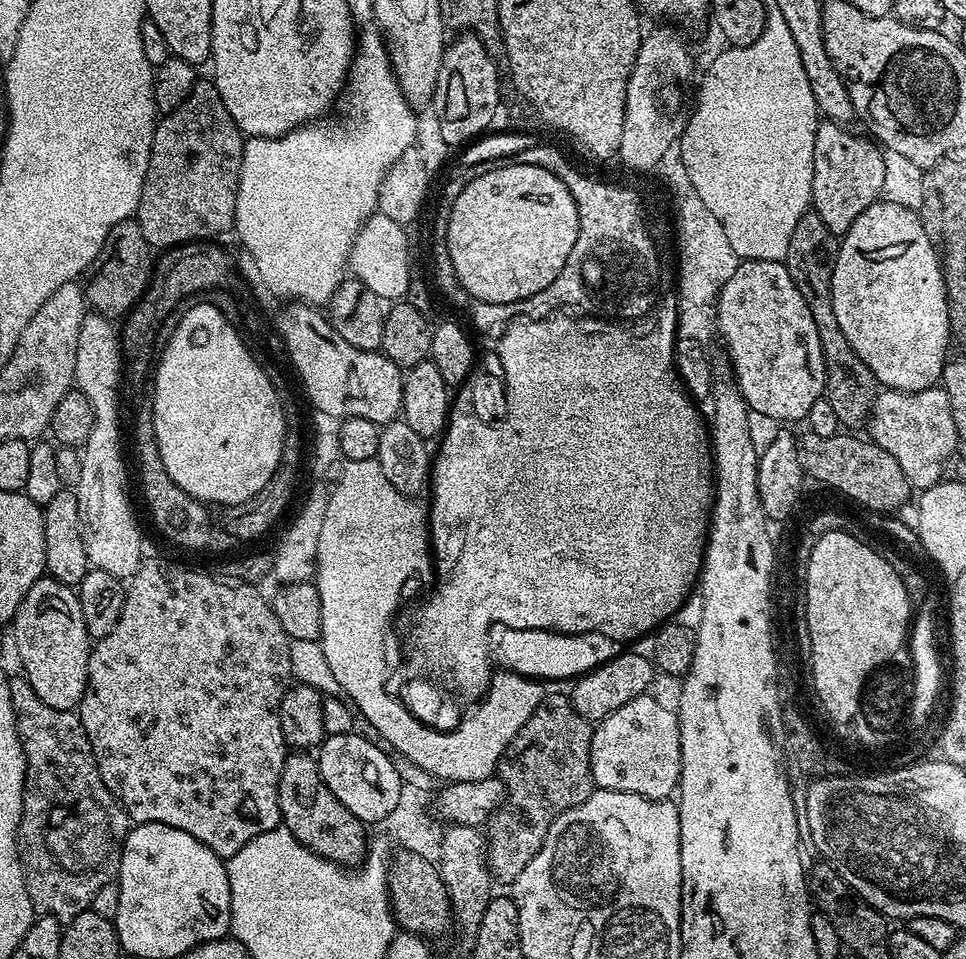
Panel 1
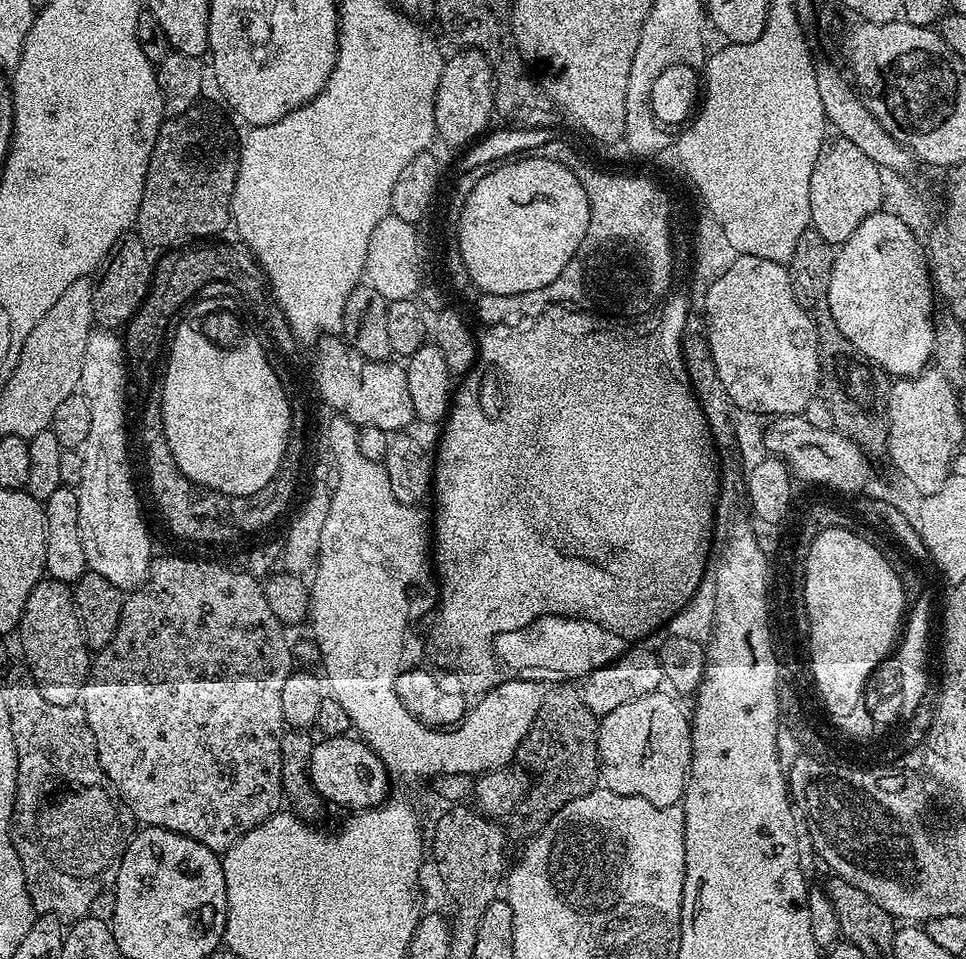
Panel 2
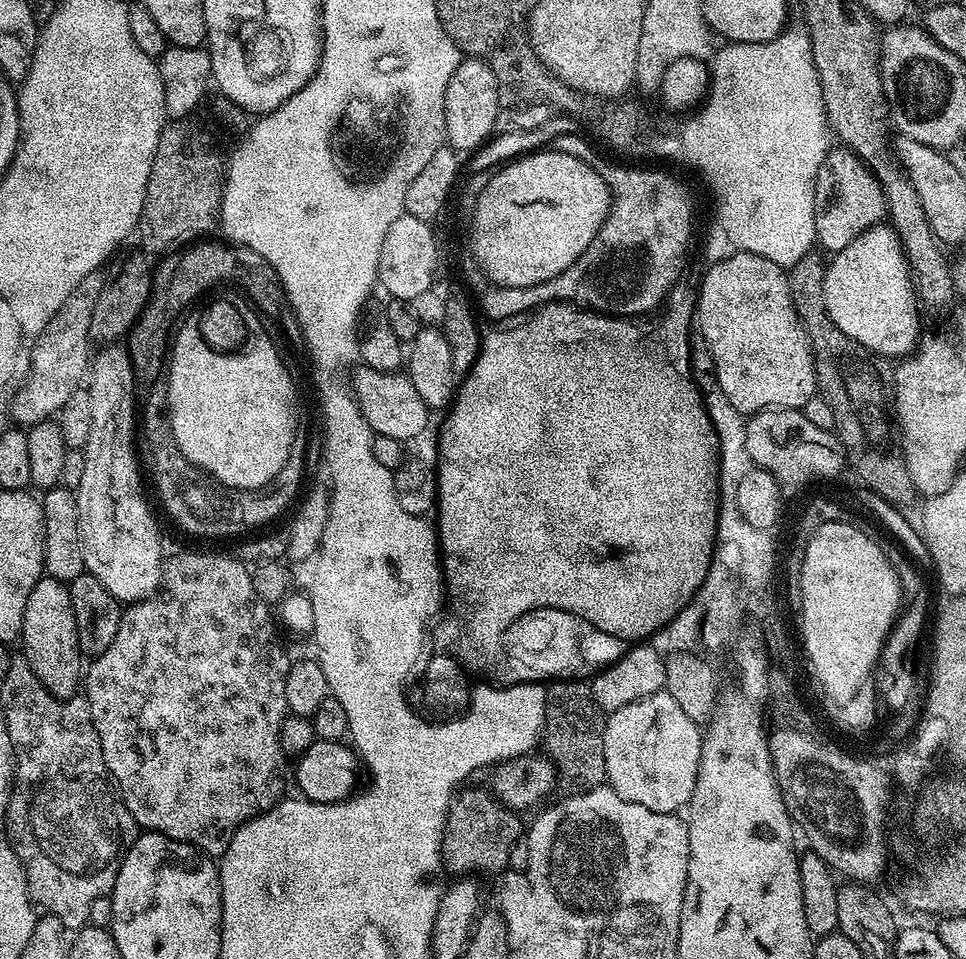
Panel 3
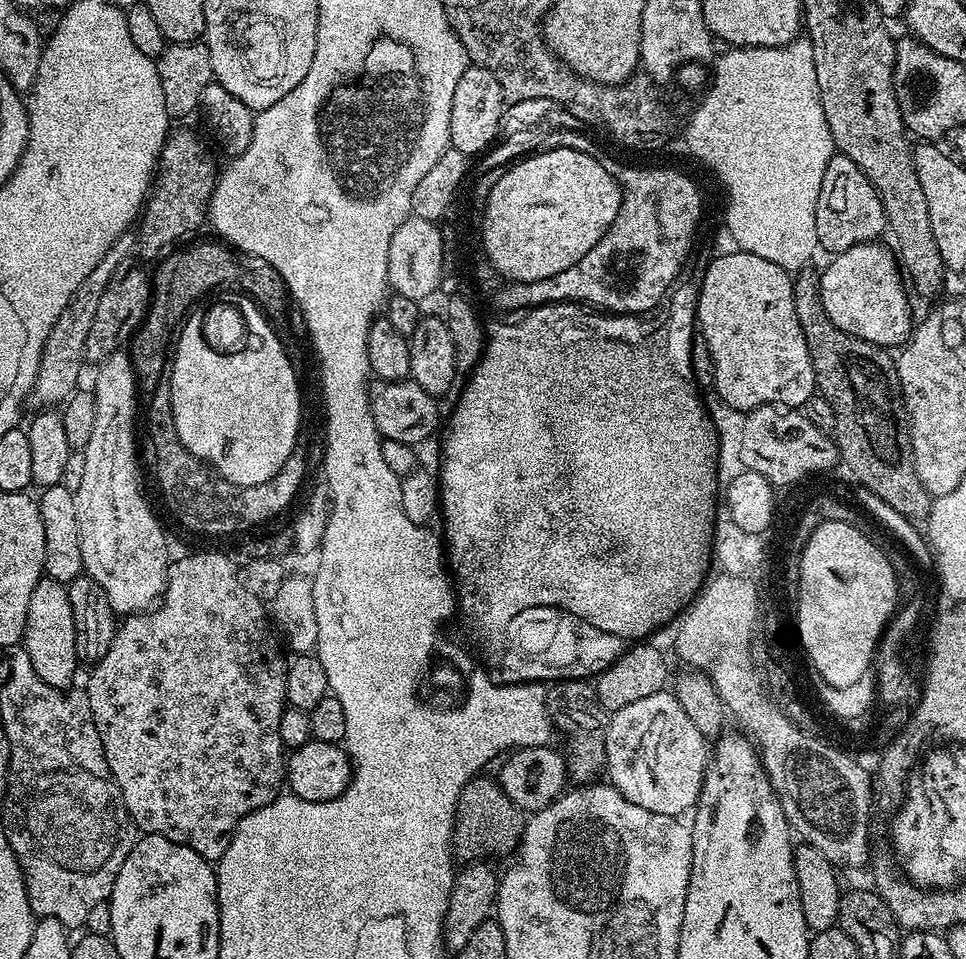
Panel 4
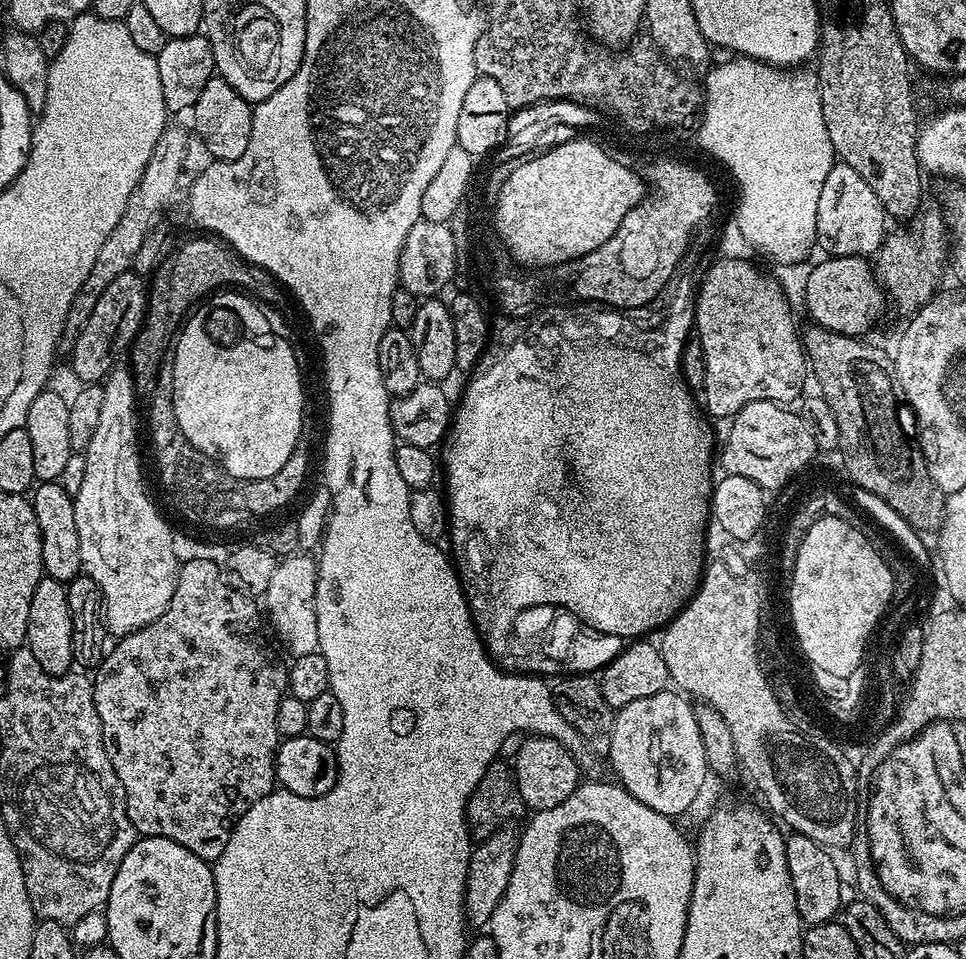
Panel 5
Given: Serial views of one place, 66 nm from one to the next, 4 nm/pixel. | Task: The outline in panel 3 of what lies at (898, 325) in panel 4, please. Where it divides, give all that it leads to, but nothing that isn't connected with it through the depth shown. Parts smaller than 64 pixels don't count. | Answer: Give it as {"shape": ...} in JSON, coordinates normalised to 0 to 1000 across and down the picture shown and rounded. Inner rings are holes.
{"shape":[[[922,236],[902,238],[856,272],[853,282],[855,323],[863,340],[896,365],[916,373],[939,372],[944,350],[948,350],[948,325],[944,325],[942,302],[945,290],[936,258]]]}

